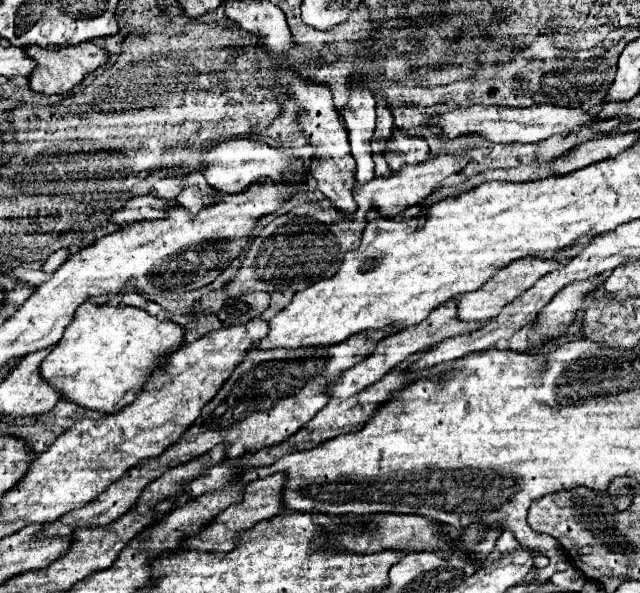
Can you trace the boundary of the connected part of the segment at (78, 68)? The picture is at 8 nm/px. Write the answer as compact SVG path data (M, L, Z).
M84 42L84 46L72 46L72 48L60 48L60 50L40 50L34 46L28 50L28 56L36 62L36 70L30 76L30 88L36 92L42 92L46 96L52 94L68 94L74 86L78 86L90 72L98 70L110 60L110 54L102 48L98 48L92 42Z

